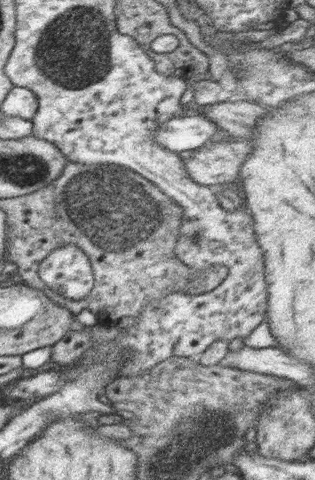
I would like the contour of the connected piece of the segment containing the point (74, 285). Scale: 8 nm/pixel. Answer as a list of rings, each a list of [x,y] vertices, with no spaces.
[[[74,243],[54,249],[41,264],[39,276],[48,290],[74,300],[86,298],[92,292],[94,275],[91,260]]]

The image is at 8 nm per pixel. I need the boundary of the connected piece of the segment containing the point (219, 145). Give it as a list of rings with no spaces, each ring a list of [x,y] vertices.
[[[230,139],[208,141],[197,148],[188,160],[182,160],[190,180],[216,188],[222,184],[232,184],[239,178],[240,167],[253,151],[248,140]]]

